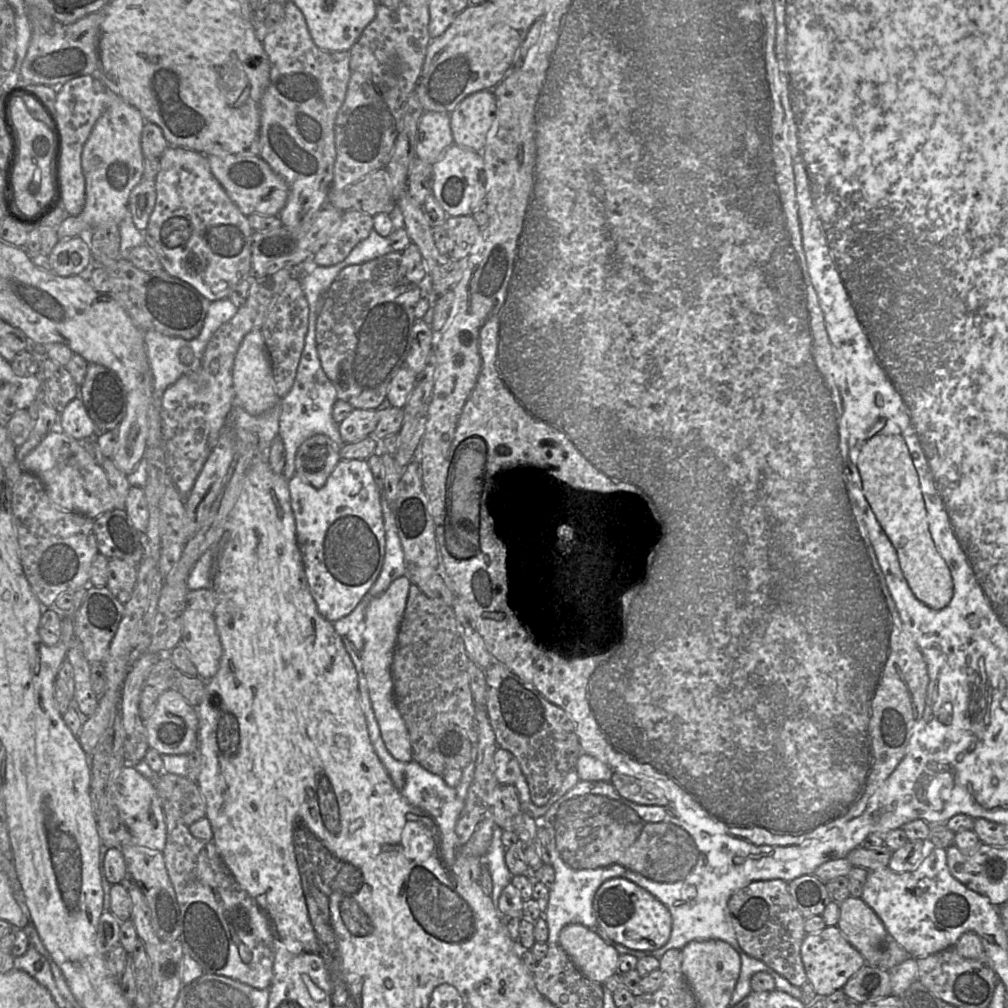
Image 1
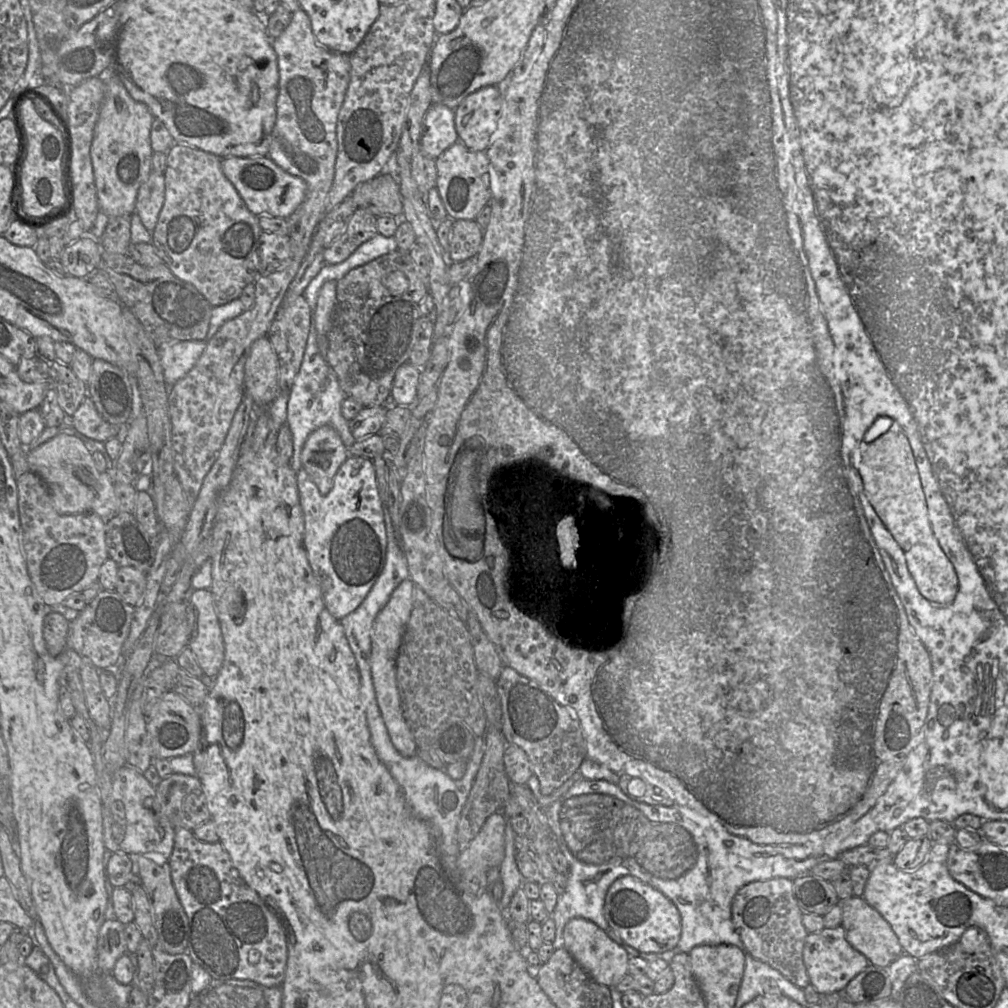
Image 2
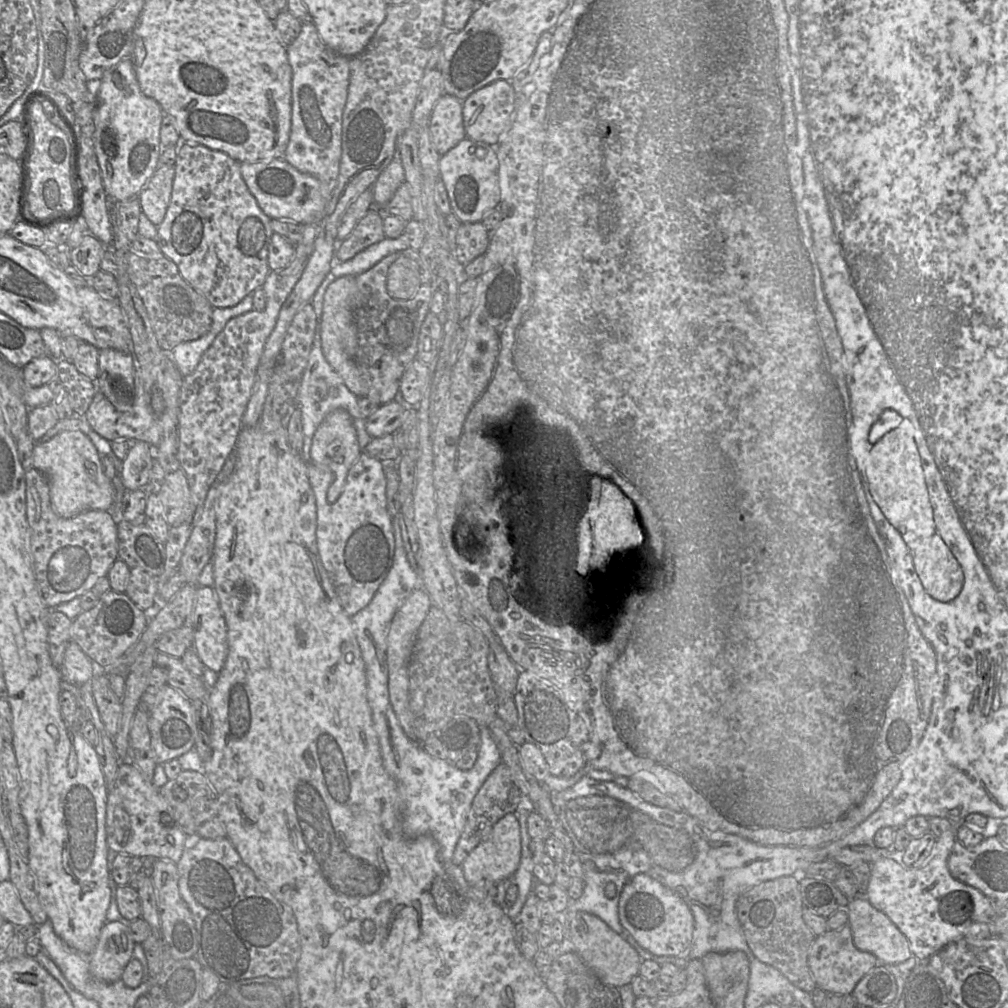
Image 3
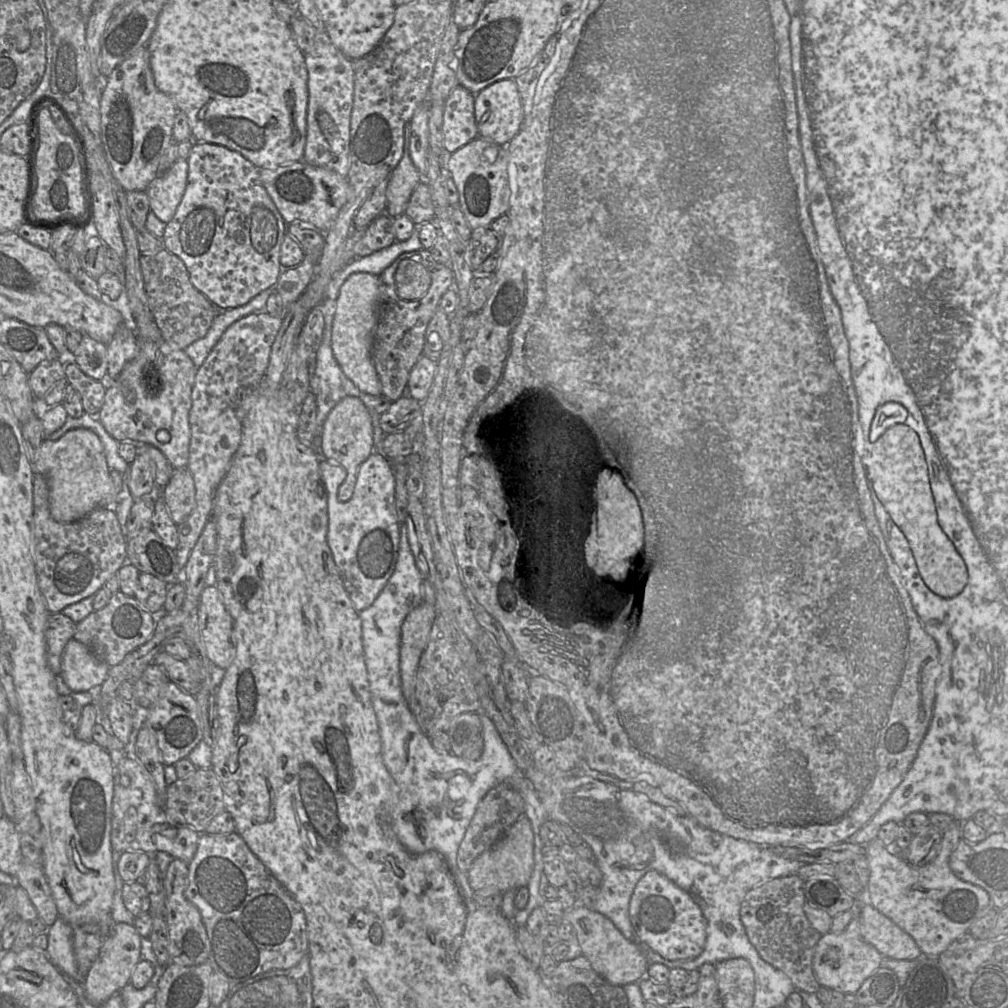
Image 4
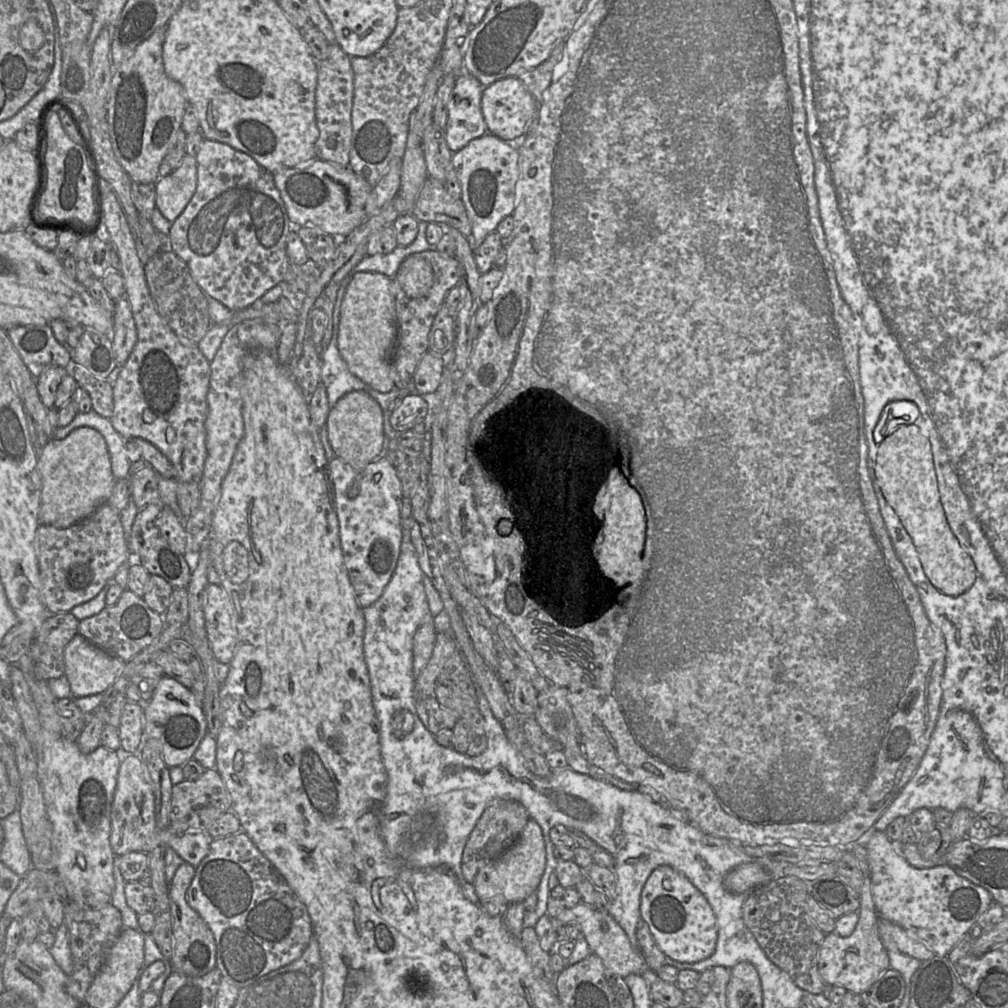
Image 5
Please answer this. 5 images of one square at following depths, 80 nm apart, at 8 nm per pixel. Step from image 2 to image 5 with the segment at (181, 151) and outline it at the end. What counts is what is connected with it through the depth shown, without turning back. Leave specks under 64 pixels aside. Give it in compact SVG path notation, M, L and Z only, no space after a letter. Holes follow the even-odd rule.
M205 138L198 152L195 154L195 157L197 160L197 187L195 193L184 211L172 222L168 238L172 251L186 262L194 281L205 294L218 300L231 311L237 312L251 306L256 301L260 300L268 290L284 281L285 274L290 264L286 245L287 236L290 232L290 224L292 222L289 219L280 192L275 185L273 173L259 165L251 156L228 144Z

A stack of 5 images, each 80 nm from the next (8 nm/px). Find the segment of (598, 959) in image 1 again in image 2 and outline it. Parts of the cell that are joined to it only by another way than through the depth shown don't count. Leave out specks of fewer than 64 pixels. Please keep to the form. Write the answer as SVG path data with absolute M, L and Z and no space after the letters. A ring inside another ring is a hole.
M581 917L572 918L564 927L563 938L564 949L597 983L615 987L628 974L629 954L593 922Z

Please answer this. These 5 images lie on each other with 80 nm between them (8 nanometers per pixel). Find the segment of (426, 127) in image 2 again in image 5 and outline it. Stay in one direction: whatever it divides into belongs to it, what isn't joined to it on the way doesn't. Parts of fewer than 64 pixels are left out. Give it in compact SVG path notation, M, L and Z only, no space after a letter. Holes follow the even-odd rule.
M460 73L448 102L448 119L445 138L449 149L455 153L476 138L488 133L481 110L484 86L465 73Z

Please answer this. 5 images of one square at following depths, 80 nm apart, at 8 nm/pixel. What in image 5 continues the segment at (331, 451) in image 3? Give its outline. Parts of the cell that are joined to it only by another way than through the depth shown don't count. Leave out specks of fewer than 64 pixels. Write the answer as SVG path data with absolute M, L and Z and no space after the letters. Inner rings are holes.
M351 391L342 396L330 409L326 420L328 441L336 457L349 464L356 472L354 482L346 495L354 498L358 494L361 472L369 463L385 455L386 437L384 416L378 402L363 391Z

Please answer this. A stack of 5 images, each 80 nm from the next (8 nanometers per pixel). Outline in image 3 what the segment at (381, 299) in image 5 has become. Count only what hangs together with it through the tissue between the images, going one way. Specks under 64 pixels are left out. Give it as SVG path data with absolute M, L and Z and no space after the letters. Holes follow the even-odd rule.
M342 276L331 282L323 298L323 310L320 320L320 338L322 352L336 373L342 378L347 388L358 397L367 397L368 386L362 378L356 362L357 328L353 318L353 311L361 305L355 276Z

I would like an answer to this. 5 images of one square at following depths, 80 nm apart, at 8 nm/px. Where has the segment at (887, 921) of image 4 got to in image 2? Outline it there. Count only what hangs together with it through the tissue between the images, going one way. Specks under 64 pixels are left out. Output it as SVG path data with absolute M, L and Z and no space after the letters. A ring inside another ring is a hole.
M851 896L840 902L842 909L841 926L847 941L867 957L870 965L887 967L904 953L899 939L887 920L862 896Z

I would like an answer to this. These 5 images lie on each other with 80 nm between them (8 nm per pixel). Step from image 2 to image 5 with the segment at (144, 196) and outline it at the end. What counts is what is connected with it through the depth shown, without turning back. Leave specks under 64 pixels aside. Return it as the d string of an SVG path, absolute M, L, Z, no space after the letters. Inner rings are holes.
M186 154L179 166L155 183L156 208L173 222L184 211L197 187L197 160Z

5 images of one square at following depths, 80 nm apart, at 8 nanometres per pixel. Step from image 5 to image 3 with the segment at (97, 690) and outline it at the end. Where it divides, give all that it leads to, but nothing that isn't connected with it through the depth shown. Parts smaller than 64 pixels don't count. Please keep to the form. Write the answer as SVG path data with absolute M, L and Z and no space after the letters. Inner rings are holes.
M70 641L60 666L62 680L73 685L82 686L84 683L90 682L96 672L96 664L89 659L78 644Z

